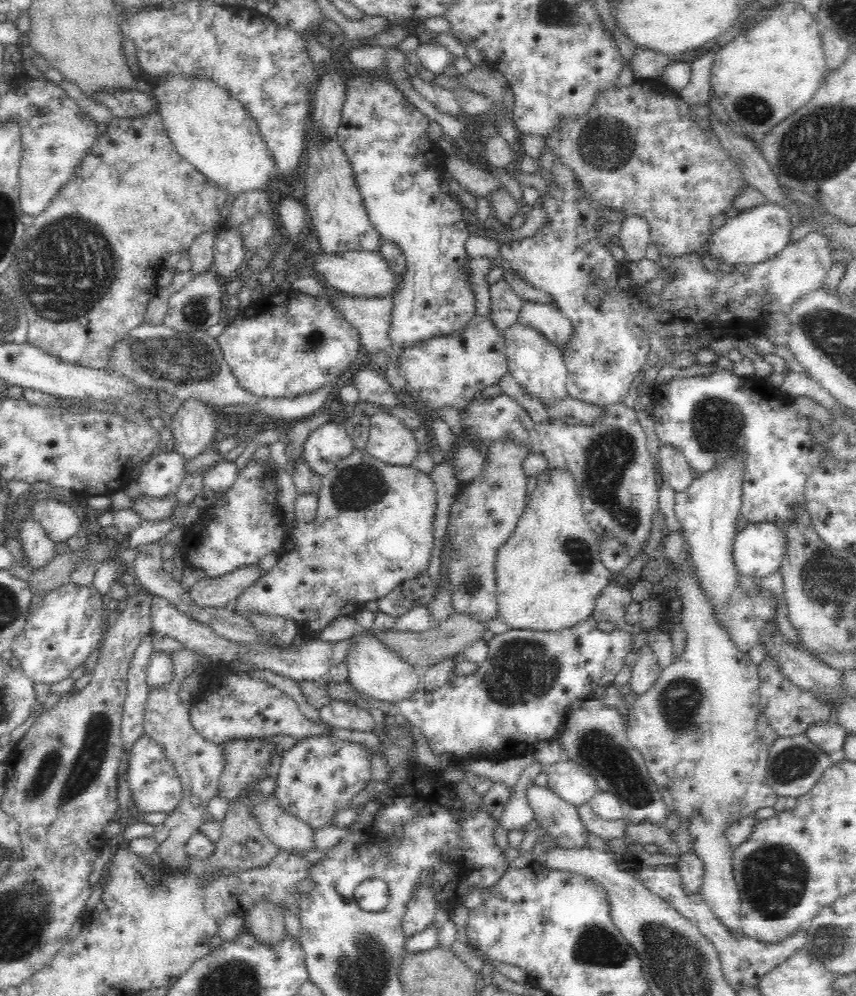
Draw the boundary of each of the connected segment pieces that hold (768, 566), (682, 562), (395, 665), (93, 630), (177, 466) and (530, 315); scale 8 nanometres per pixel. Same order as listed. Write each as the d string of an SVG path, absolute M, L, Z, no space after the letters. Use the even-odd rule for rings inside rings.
M762 522L748 524L744 530L737 532L733 542L733 557L739 574L755 578L756 582L759 582L778 570L780 572L789 543L783 530L784 527L781 524Z
M670 531L668 536L662 538L661 544L665 549L658 554L663 555L667 562L676 565L674 577L677 578L678 596L681 599L681 622L686 632L687 643L682 656L662 669L656 682L635 698L626 718L626 731L630 744L642 754L650 776L658 785L667 812L678 810L681 820L689 820L694 853L704 861L706 867L700 890L704 902L714 916L722 921L722 925L728 927L728 931L732 931L732 935L743 937L740 895L732 875L732 856L735 848L728 845L724 828L730 822L750 817L758 808L772 807L779 798L767 784L769 748L764 745L757 732L757 717L761 710L758 665L752 662L750 655L738 650L731 637L712 615L710 601L704 597L702 591L698 591L700 587L696 583L688 543L682 532ZM682 762L690 764L692 768L692 776L686 774L686 779L678 776L678 764Z
M360 632L352 641L353 645L345 661L349 670L349 683L357 691L376 700L397 704L398 701L406 700L419 690L422 671L404 662L382 641L374 639L374 635L364 635Z
M70 581L51 590L30 608L24 630L10 646L15 666L34 684L67 682L74 669L84 665L88 654L103 640L109 611L92 585L78 586Z
M173 450L154 454L144 463L136 480L141 494L158 498L168 496L183 481L184 464L184 457Z
M524 301L516 324L534 328L557 347L568 338L570 322L551 303Z

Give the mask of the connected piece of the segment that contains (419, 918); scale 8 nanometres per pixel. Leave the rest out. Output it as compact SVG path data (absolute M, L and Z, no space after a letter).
M416 884L416 890L407 902L407 911L401 926L406 937L435 922L436 904L434 889L429 884Z

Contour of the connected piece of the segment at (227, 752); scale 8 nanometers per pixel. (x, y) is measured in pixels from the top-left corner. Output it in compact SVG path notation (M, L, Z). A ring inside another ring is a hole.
M260 738L232 740L232 742L222 746L224 746L224 765L226 765L226 768L222 771L218 791L220 791L220 797L226 799L226 801L238 799L245 794L245 791L251 785L258 783L269 775L273 776L275 772L273 769L277 769L277 767L269 766L269 759L275 750L275 746L268 743L267 740L266 742L261 742Z

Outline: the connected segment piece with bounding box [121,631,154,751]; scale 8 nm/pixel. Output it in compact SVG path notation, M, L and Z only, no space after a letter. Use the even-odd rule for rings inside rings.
M148 632L134 651L127 672L127 694L123 704L121 732L124 749L130 748L143 736L144 710L148 698L147 666L154 633Z

